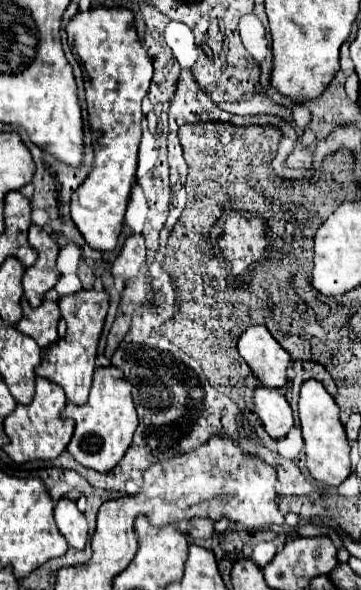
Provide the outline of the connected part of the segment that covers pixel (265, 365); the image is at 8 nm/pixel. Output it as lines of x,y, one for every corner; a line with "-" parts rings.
263,324
249,326
241,334
237,348
239,348
241,358
249,364
253,374
267,388
281,388
287,382
285,370
291,362
291,356
271,336
267,326
263,326

